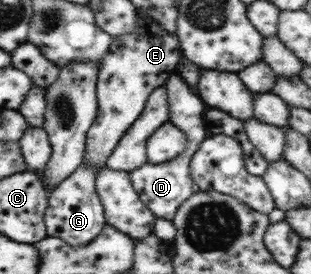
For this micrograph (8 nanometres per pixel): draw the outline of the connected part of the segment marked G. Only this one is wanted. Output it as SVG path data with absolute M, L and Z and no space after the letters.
M85 163L49 193L49 203L44 215L48 237L68 241L71 249L76 245L86 246L101 234L108 222L105 220L104 204L96 189L96 180L97 170Z

